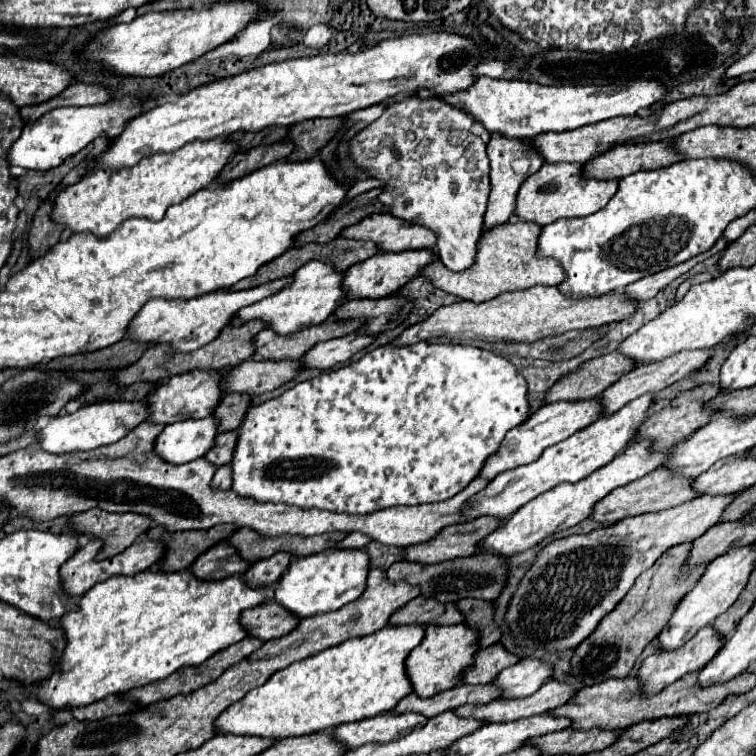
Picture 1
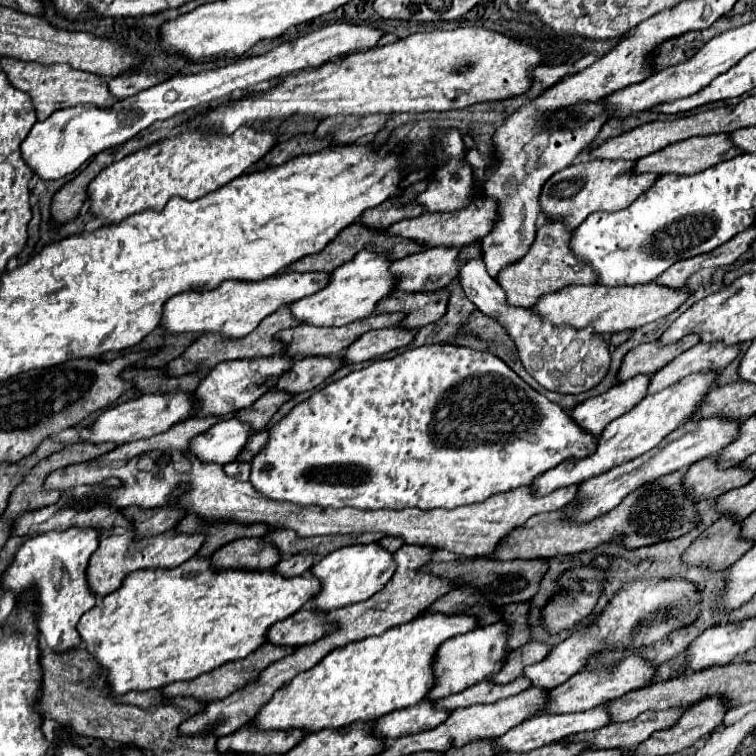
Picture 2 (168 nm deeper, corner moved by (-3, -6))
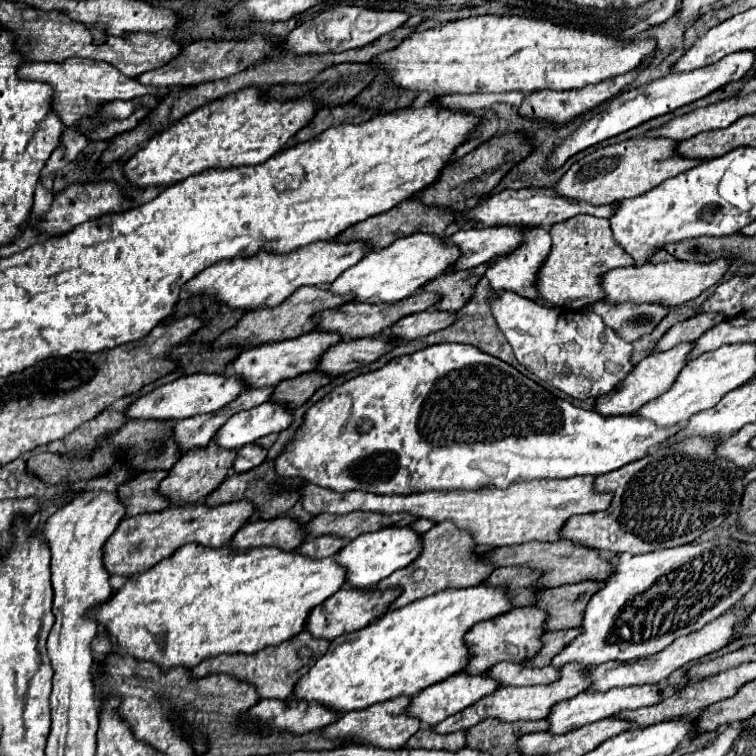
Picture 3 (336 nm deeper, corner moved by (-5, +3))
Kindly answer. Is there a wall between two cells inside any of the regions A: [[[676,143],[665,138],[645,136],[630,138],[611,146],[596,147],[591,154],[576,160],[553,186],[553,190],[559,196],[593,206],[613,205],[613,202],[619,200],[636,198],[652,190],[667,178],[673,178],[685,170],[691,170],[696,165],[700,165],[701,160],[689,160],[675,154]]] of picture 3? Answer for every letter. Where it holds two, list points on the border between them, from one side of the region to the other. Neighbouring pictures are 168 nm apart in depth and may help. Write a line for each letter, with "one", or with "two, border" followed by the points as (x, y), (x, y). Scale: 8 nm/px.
A: one

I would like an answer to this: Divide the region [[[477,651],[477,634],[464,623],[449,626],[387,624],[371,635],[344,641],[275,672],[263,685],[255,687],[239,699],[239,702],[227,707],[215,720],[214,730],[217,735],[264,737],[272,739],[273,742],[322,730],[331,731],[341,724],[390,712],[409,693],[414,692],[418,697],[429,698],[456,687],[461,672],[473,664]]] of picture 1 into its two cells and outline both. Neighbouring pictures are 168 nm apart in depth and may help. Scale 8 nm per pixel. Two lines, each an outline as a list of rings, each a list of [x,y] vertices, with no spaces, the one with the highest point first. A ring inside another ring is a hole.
[[[464,623],[426,626],[423,640],[410,651],[405,660],[406,675],[413,692],[418,697],[429,698],[456,687],[461,672],[473,664],[473,657],[477,651],[477,634]]]
[[[387,624],[371,635],[344,641],[321,653],[297,661],[285,669],[280,669],[263,685],[255,687],[239,699],[239,702],[227,707],[214,722],[215,733],[264,737],[277,742],[288,737],[302,737],[322,730],[331,731],[341,724],[354,723],[390,712],[400,699],[413,692],[406,675],[405,660],[410,651],[423,640],[425,629],[426,626],[421,625]]]

